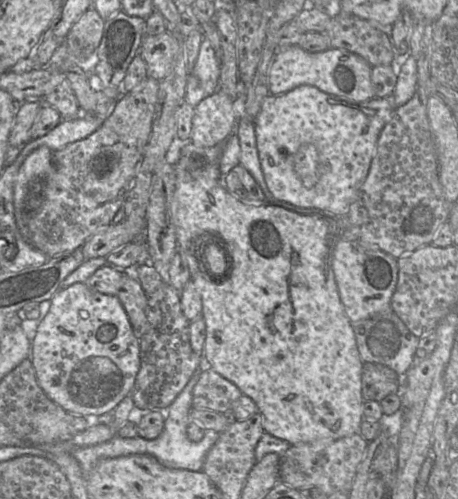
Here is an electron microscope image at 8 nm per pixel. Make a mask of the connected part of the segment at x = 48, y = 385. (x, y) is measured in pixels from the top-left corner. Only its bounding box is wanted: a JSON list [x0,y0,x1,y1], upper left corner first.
[30,282,140,416]

